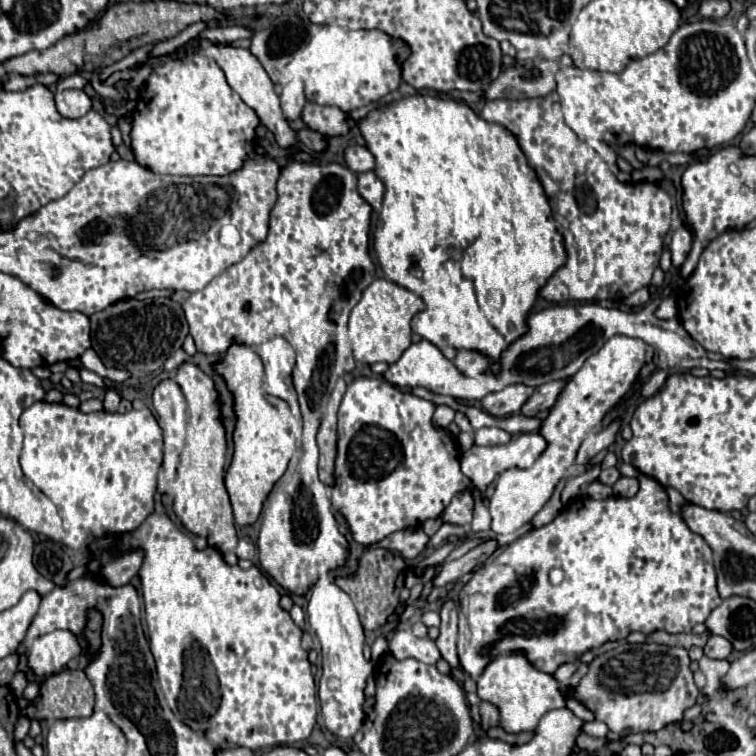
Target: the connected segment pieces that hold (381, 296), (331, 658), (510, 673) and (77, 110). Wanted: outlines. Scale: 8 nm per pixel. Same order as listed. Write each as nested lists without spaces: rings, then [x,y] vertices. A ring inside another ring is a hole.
[[[385,278],[373,280],[365,290],[359,304],[351,310],[349,316],[349,340],[355,360],[365,364],[387,362],[393,364],[411,344],[411,318],[423,310],[423,300],[411,290],[397,286]]]
[[[321,578],[309,596],[307,606],[309,626],[319,638],[321,644],[321,658],[323,658],[323,676],[319,680],[319,704],[325,726],[331,734],[353,738],[357,730],[363,726],[363,688],[369,674],[373,674],[373,664],[363,656],[363,626],[359,622],[359,614],[351,602],[351,598],[331,580]]]
[[[519,652],[497,654],[485,672],[477,678],[477,696],[483,702],[497,706],[499,710],[499,726],[509,734],[533,732],[541,720],[541,716],[555,708],[565,708],[565,698],[559,692],[559,682],[545,672],[539,672],[529,664],[529,660]]]
[[[63,90],[55,94],[57,110],[65,118],[81,118],[91,110],[91,98],[83,90]]]

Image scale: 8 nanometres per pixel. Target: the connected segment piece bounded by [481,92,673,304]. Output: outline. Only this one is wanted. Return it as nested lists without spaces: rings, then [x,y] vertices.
[[[551,92],[543,98],[525,98],[525,100],[487,100],[481,118],[491,124],[507,128],[519,142],[521,152],[525,154],[529,166],[535,170],[537,180],[541,182],[549,204],[553,204],[553,218],[557,230],[563,238],[567,252],[567,262],[547,280],[545,288],[539,290],[539,296],[549,302],[569,304],[569,302],[595,302],[595,300],[613,300],[627,298],[635,290],[649,286],[653,270],[659,266],[659,256],[663,252],[663,238],[669,232],[669,216],[673,208],[671,194],[665,186],[653,182],[623,184],[609,170],[607,162],[563,122],[561,104],[557,92]]]

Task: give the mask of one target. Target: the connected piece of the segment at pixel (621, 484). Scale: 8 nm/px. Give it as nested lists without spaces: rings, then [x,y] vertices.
[[[619,478],[613,484],[613,492],[619,496],[625,496],[625,498],[631,498],[633,494],[637,494],[637,490],[639,490],[637,478]]]

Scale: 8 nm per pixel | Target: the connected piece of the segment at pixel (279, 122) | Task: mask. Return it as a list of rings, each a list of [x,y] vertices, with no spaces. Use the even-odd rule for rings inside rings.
[[[209,46],[209,48],[201,50],[201,52],[203,52],[205,56],[217,60],[217,64],[221,66],[221,70],[225,72],[225,78],[227,78],[229,86],[241,96],[241,100],[243,100],[247,106],[251,106],[251,108],[257,112],[257,116],[259,116],[259,120],[263,122],[263,126],[273,132],[275,142],[277,142],[281,148],[285,148],[285,150],[287,150],[287,148],[293,148],[295,142],[297,142],[297,134],[295,134],[295,130],[291,130],[291,126],[289,126],[289,122],[287,122],[287,118],[285,118],[285,114],[283,114],[283,110],[281,110],[281,106],[279,106],[279,96],[277,96],[277,92],[275,92],[275,88],[273,88],[273,82],[271,82],[271,78],[267,76],[267,72],[265,72],[265,68],[261,66],[261,62],[259,62],[249,50],[245,50],[245,48]]]

